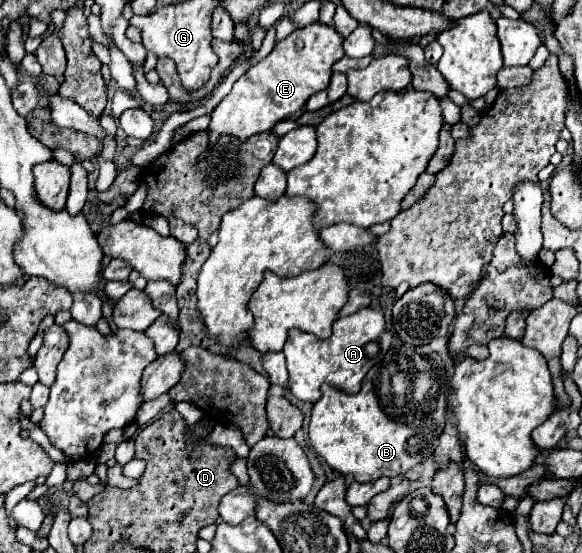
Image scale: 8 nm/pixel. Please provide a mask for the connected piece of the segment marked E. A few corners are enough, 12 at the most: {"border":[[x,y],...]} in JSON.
{"border":[[334,26],[280,40],[214,108],[210,142],[270,132],[328,86]]}

